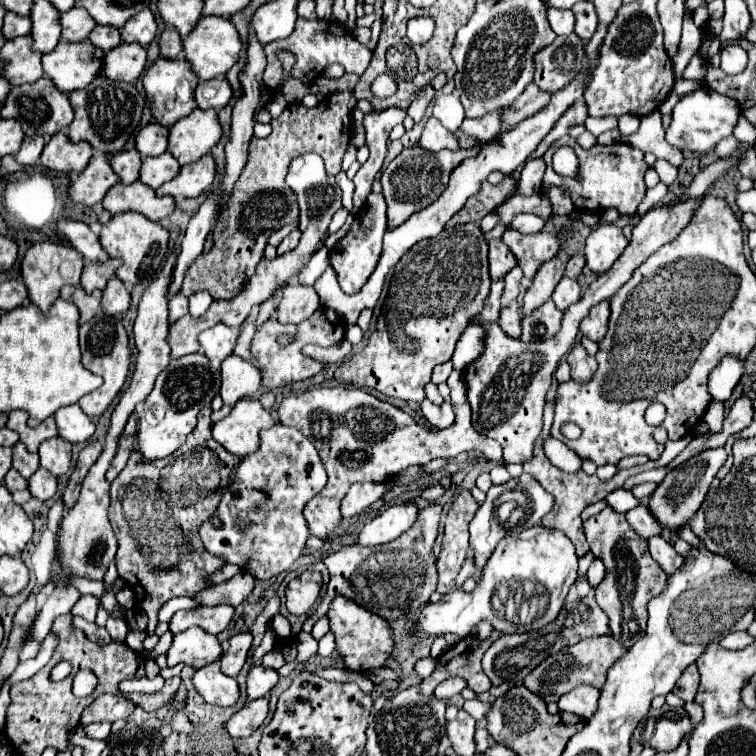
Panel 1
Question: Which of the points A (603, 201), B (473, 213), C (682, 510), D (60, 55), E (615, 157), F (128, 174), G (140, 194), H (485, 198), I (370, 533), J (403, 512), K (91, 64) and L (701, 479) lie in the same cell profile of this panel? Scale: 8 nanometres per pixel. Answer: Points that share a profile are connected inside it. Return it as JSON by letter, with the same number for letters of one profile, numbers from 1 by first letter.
{"A":1,"B":2,"C":3,"D":4,"E":1,"F":5,"G":6,"H":2,"I":7,"J":7,"K":4,"L":3}

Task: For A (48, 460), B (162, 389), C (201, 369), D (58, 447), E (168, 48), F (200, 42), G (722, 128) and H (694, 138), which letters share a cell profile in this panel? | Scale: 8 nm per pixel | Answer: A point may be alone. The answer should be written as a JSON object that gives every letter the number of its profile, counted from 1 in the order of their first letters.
{"A":1,"B":2,"C":2,"D":1,"E":3,"F":4,"G":5,"H":5}

